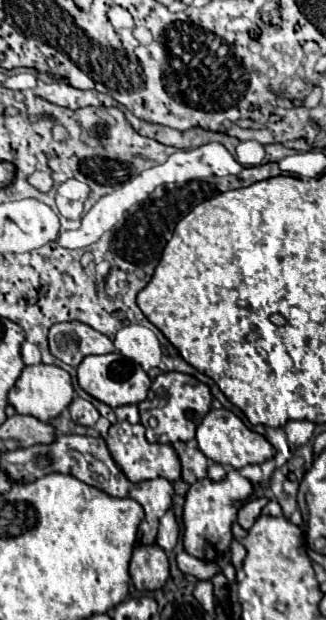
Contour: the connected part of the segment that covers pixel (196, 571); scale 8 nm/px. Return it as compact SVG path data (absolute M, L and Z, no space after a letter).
M185 551L177 553L177 567L181 569L181 573L195 575L199 581L209 581L213 577L213 569L205 561L201 561L197 557L191 557Z

